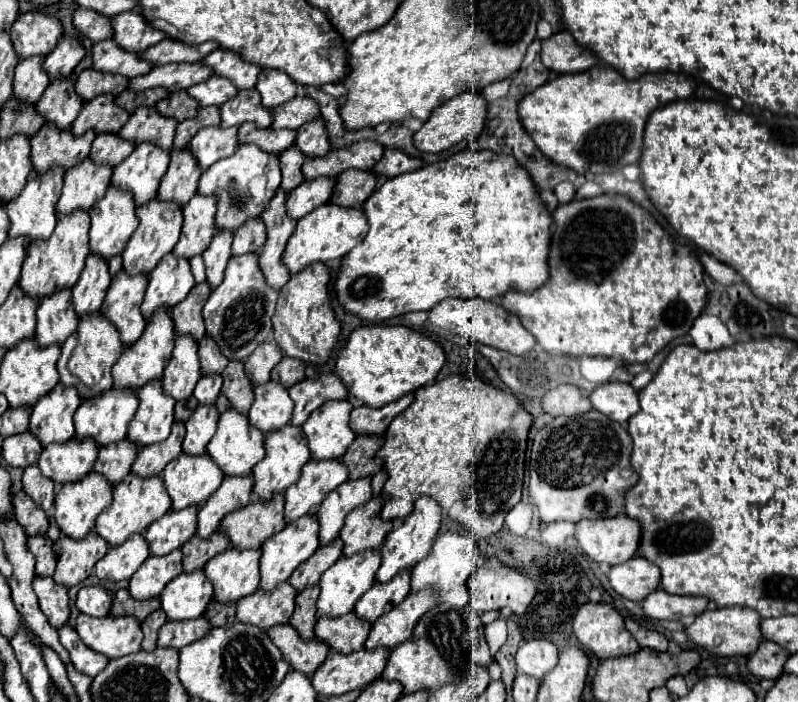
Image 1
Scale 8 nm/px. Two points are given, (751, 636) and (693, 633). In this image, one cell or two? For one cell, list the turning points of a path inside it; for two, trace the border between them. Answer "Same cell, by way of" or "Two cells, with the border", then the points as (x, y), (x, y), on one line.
Same cell, by way of (748, 639), (729, 635)

